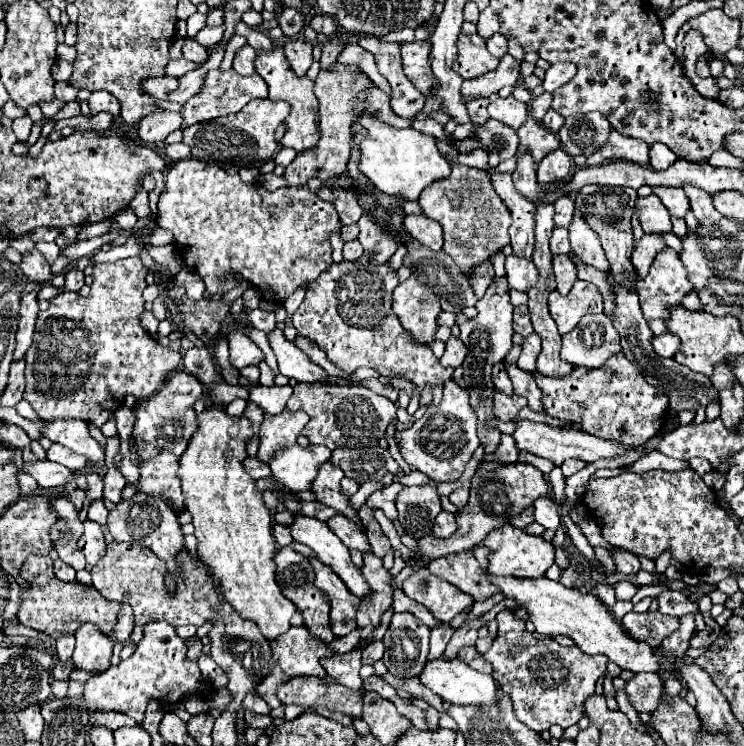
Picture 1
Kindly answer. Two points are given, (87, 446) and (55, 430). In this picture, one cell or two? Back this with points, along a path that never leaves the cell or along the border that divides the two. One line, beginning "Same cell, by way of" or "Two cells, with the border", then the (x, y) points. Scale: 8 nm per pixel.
Same cell, by way of (69, 425)

